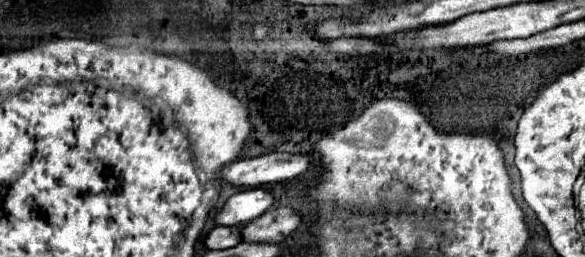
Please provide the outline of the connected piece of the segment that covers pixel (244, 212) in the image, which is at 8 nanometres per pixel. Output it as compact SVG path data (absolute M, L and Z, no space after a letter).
M247 188L239 194L233 194L227 204L221 208L217 214L215 222L223 226L237 226L237 224L247 224L253 218L261 216L275 204L275 194L271 190L263 188Z

